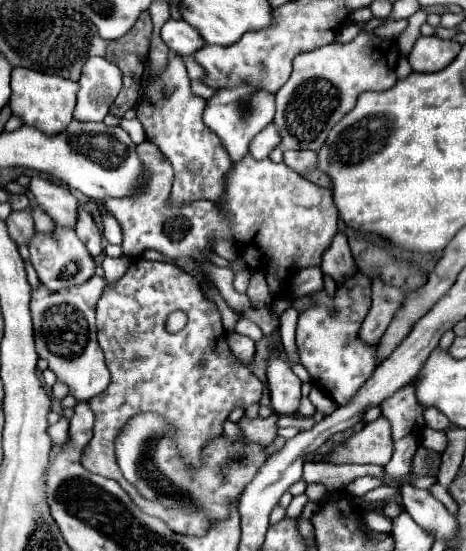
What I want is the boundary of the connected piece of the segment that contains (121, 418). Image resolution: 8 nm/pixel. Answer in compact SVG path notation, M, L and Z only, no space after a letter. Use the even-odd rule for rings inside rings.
M134 258L118 284L106 286L96 306L96 328L112 380L102 394L88 400L94 412L94 436L82 454L82 466L92 474L116 478L140 510L162 518L176 534L206 534L208 522L202 516L186 516L142 498L122 476L112 440L130 416L140 412L164 412L176 426L186 426L186 454L190 454L190 462L196 464L202 446L222 432L222 424L232 408L248 408L252 402L260 400L262 382L246 366L234 362L226 344L220 310L204 298L198 282L166 262ZM174 310L186 310L188 324L182 332L170 334L166 332L166 318ZM202 360L206 364L204 368L198 368L198 362Z

